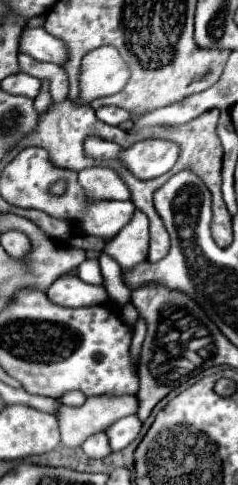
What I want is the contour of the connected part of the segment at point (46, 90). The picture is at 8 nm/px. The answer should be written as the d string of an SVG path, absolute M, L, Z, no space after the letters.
M42 80L42 88L40 88L38 96L34 98L34 108L36 108L38 112L46 112L50 104L52 104L52 96L50 96L50 82L48 82L48 80Z

